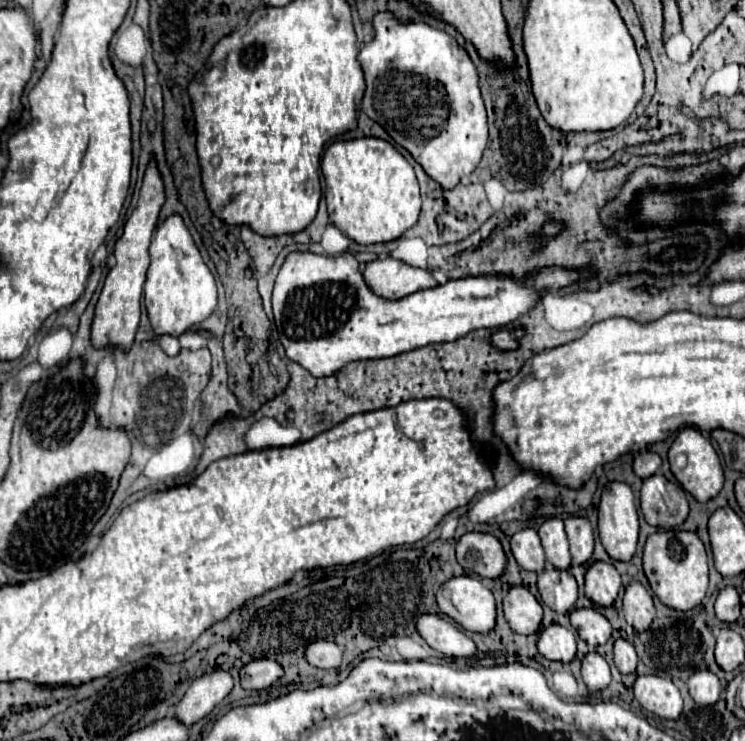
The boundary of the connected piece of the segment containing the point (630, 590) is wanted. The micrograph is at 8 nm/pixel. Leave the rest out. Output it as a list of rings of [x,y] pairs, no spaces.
[[[631,582],[625,588],[623,596],[623,614],[625,620],[637,630],[643,632],[649,628],[649,624],[655,618],[655,606],[651,594],[643,588],[641,582]]]

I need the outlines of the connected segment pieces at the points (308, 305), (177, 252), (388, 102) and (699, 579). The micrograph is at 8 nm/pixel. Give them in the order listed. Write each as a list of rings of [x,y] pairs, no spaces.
[[[291,252],[285,258],[275,280],[273,314],[275,314],[275,326],[279,330],[279,340],[285,346],[287,356],[319,378],[319,376],[335,374],[335,370],[343,368],[347,362],[353,360],[395,356],[433,342],[449,342],[479,328],[489,328],[489,330],[505,328],[517,316],[525,314],[531,306],[535,306],[535,300],[543,290],[561,288],[579,278],[581,278],[579,272],[569,272],[561,268],[541,270],[537,276],[525,280],[511,280],[511,278],[497,280],[495,276],[475,276],[475,278],[449,280],[445,286],[419,290],[399,300],[387,300],[369,290],[369,286],[365,284],[359,272],[359,262],[351,252],[343,252],[339,256]]]
[[[179,214],[161,222],[149,246],[151,266],[145,282],[145,306],[155,334],[181,336],[185,330],[199,326],[217,306],[217,286],[211,270],[203,262],[189,228]]]
[[[383,12],[375,16],[373,26],[375,38],[359,52],[359,64],[367,82],[361,110],[403,146],[443,190],[453,190],[463,176],[477,168],[487,146],[487,116],[475,64],[449,34],[427,24],[401,24],[393,14]]]
[[[659,530],[647,538],[643,552],[643,570],[659,600],[675,610],[691,610],[705,598],[709,570],[707,552],[695,532],[685,530]]]

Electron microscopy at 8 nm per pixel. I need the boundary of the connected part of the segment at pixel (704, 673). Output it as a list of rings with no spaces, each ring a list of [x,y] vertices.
[[[697,670],[689,676],[687,680],[689,686],[689,694],[697,704],[703,706],[711,706],[719,700],[719,692],[721,692],[721,682],[719,678],[711,672],[711,670]]]

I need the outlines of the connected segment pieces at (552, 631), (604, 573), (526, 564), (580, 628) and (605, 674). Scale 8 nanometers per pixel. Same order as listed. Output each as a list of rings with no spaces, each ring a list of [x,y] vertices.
[[[551,624],[549,628],[543,628],[539,632],[537,648],[547,660],[559,660],[559,662],[571,662],[577,652],[573,632],[559,624]]]
[[[593,562],[585,574],[585,594],[597,606],[611,606],[621,590],[621,578],[613,564]]]
[[[523,528],[515,532],[509,542],[511,542],[511,552],[521,568],[533,572],[541,572],[545,568],[545,552],[537,536],[537,530]]]
[[[575,608],[571,612],[571,626],[589,646],[605,644],[611,638],[609,620],[595,608]]]
[[[589,652],[585,654],[583,662],[581,662],[581,674],[583,674],[583,680],[587,684],[587,688],[591,692],[597,692],[597,690],[603,690],[609,686],[611,682],[611,672],[609,672],[609,664],[605,662],[605,658],[597,652]]]

